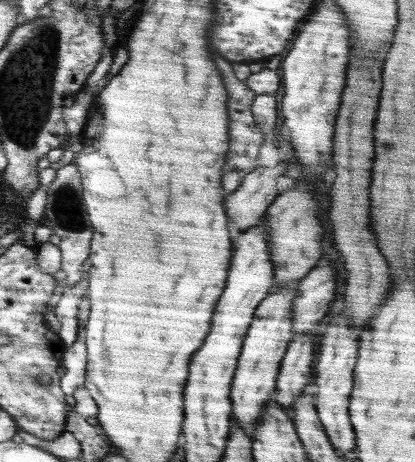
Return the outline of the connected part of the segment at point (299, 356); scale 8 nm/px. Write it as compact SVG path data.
M315 331L309 333L298 333L290 342L284 359L280 364L275 391L277 394L276 403L284 407L284 411L292 419L294 412L292 406L294 401L309 386L312 386L312 377L314 375L314 335Z

